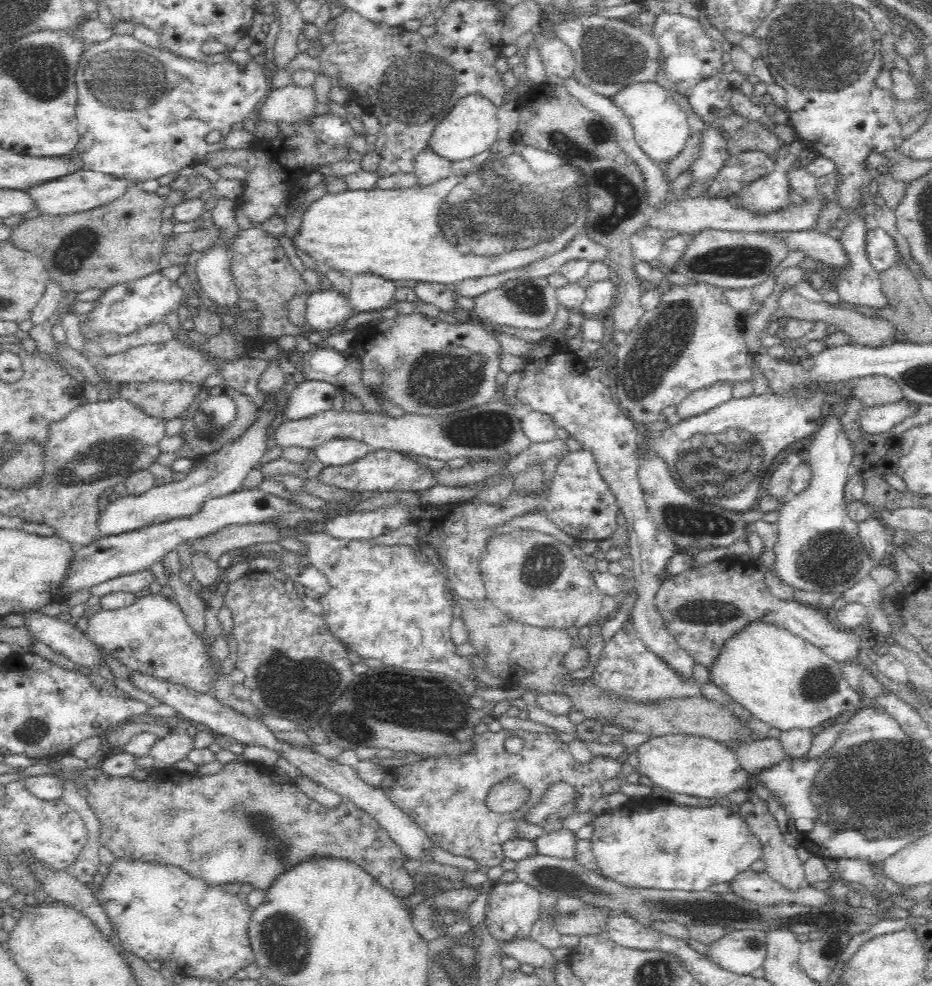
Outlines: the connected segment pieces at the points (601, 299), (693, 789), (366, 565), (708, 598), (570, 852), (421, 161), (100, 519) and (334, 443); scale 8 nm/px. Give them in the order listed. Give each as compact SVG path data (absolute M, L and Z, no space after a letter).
M614 279L592 282L585 289L586 296L578 311L587 317L607 315L614 303L615 287Z
M672 733L662 736L648 737L642 744L632 748L636 754L636 771L641 776L648 776L653 784L670 792L688 794L690 796L726 796L726 794L742 788L748 779L745 771L737 761L734 751L728 750L720 741L699 734Z
M322 532L300 534L296 540L308 544L311 565L331 584L330 590L319 597L321 617L329 626L329 632L338 636L349 651L364 659L380 659L386 666L448 675L460 681L470 696L474 693L478 684L470 683L473 671L469 670L469 661L456 656L456 646L450 638L450 625L458 614L445 592L445 577L434 565L418 561L410 545L372 545L368 541L332 538Z
M721 558L696 569L688 568L671 574L657 588L651 605L659 614L668 634L678 641L679 647L685 650L694 665L703 666L706 670L714 670L729 642L737 638L738 634L754 622L763 622L786 629L790 634L807 640L840 666L855 666L859 674L857 688L864 699L874 700L882 696L900 699L902 696L896 688L884 684L872 670L872 666L862 658L869 643L866 638L860 637L860 632L838 629L830 617L795 600L780 600L772 594L766 583L766 570L752 560Z
M557 826L534 840L538 854L559 860L578 861L579 839L576 831Z
M426 145L415 157L415 170L420 177L420 185L430 184L451 176L453 161L439 155L432 149L432 145Z
M264 390L263 396L264 400L259 405L258 416L244 430L244 434L238 436L234 442L228 442L224 447L203 455L196 461L195 467L188 472L184 480L152 486L140 494L130 493L129 496L122 496L108 502L106 508L102 508L97 516L98 535L114 536L115 534L138 530L157 522L178 518L178 516L194 514L204 500L222 497L225 494L238 491L241 482L274 443L272 432L276 432L274 422L280 416L280 394Z
M332 440L314 448L314 455L327 467L346 466L366 456L371 449L354 440Z

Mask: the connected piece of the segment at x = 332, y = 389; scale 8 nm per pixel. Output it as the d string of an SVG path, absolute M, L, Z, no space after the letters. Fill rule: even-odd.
M300 379L284 410L284 417L294 420L293 418L302 418L330 410L336 394L341 389L341 386L326 380Z

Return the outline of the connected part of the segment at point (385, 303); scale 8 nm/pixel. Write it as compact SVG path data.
M376 271L359 272L349 275L351 290L349 302L358 312L375 311L392 305L396 282Z

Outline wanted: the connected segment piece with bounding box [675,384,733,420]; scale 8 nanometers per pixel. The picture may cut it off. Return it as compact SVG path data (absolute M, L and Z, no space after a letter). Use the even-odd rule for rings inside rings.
M718 384L688 394L684 400L676 404L675 418L690 418L720 406L722 402L733 398L732 389L733 386L728 384Z

